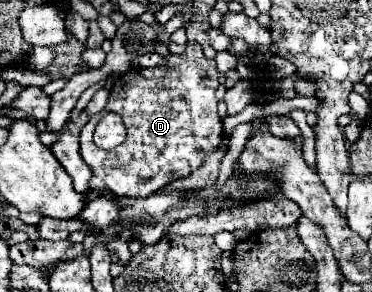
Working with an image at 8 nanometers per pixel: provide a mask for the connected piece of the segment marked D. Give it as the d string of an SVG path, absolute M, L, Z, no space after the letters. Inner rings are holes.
M188 41L182 55L166 55L158 67L122 73L110 89L104 111L90 117L80 133L82 159L112 193L126 197L147 197L168 183L187 177L202 165L203 154L216 151L223 138L222 119L216 111L218 75L216 61L206 59L196 41ZM110 111L122 117L128 137L122 145L106 151L94 145L92 133L96 123Z

